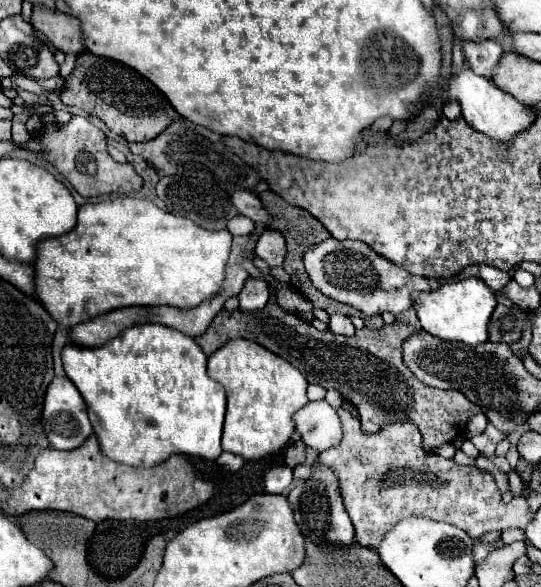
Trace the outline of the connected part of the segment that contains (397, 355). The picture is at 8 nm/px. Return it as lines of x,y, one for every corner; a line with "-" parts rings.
270,302
258,312
226,312
222,310
210,324
210,328
196,338
198,346
206,356
222,348
234,338
252,340
280,358
288,360
298,368
310,384
320,384
324,388
336,388
344,400
356,406
362,430
366,434
378,432
384,424
394,420
414,422
424,438
424,450
432,450
446,442
452,442
454,436
460,436
466,428
468,418
472,416
472,402
456,390
430,388
420,382
402,360
402,344
418,332
410,324
396,322
394,326
384,326
380,330
362,328
354,336
338,336
332,332
320,332
312,324
304,322
300,316
282,310
278,304

